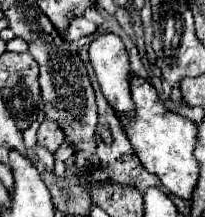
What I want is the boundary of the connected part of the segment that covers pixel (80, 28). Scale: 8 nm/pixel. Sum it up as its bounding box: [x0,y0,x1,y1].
[68,17,98,41]

